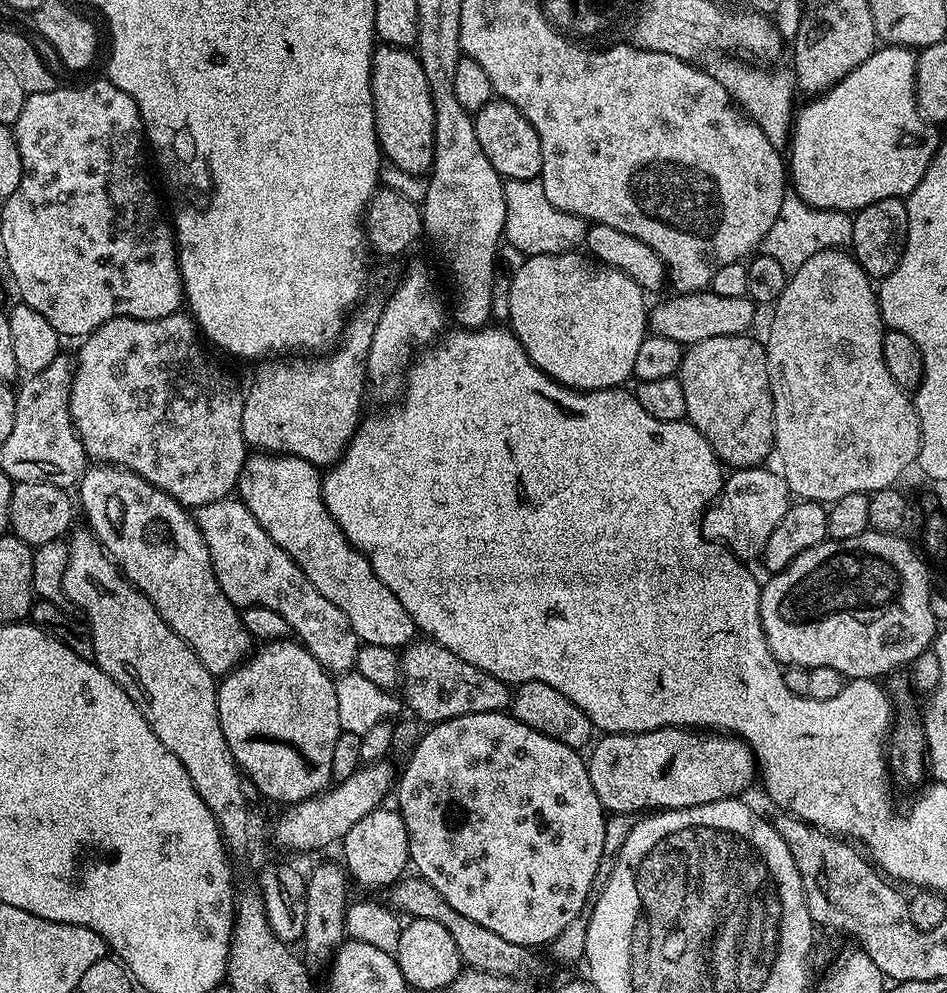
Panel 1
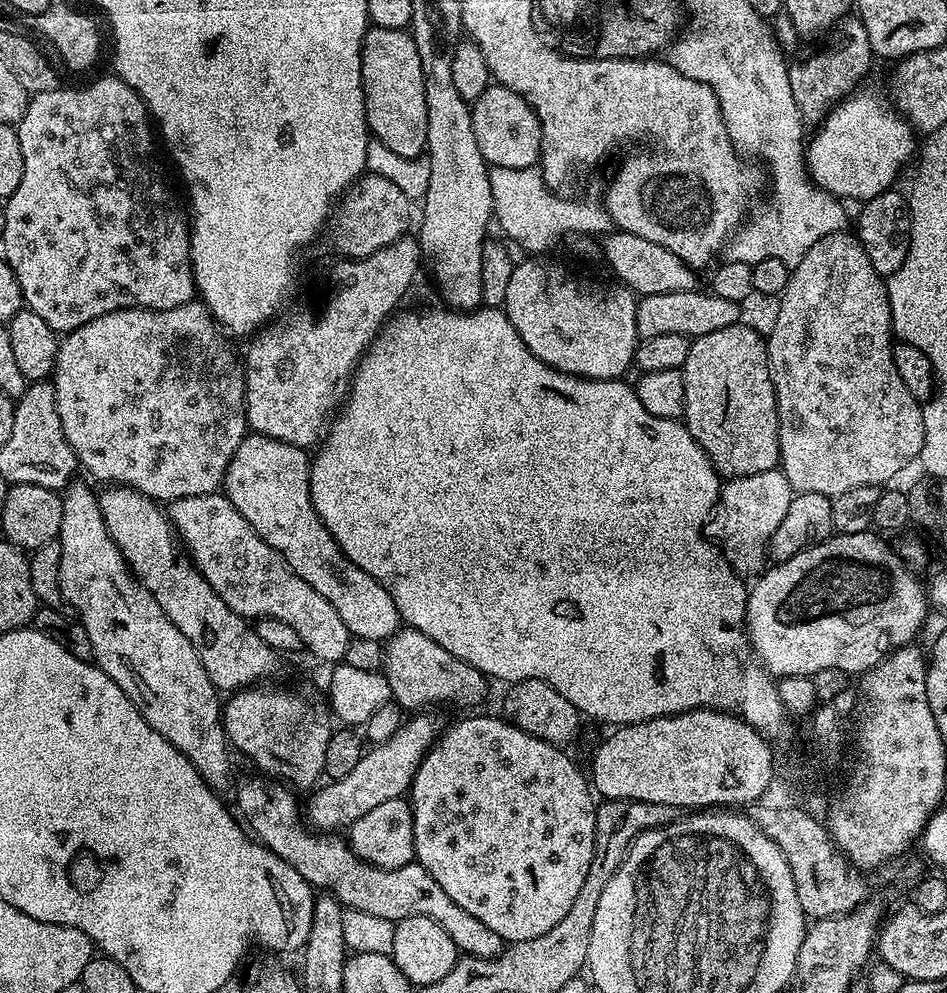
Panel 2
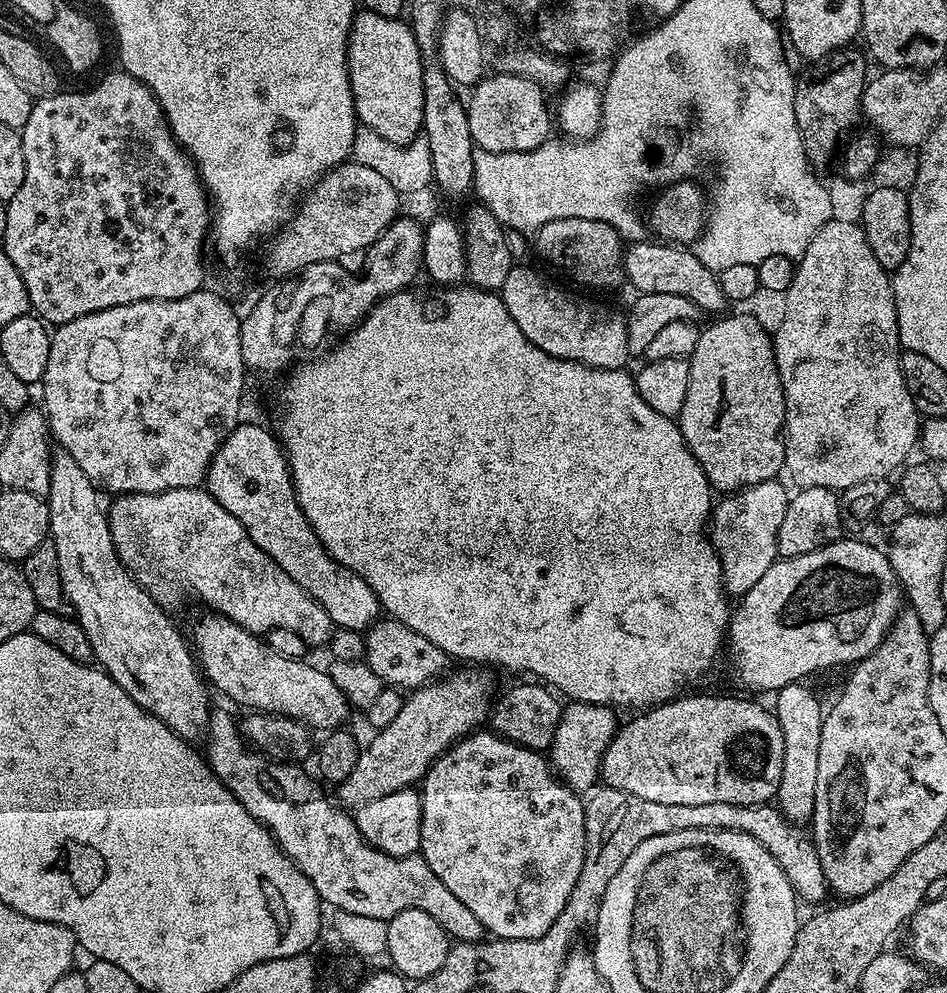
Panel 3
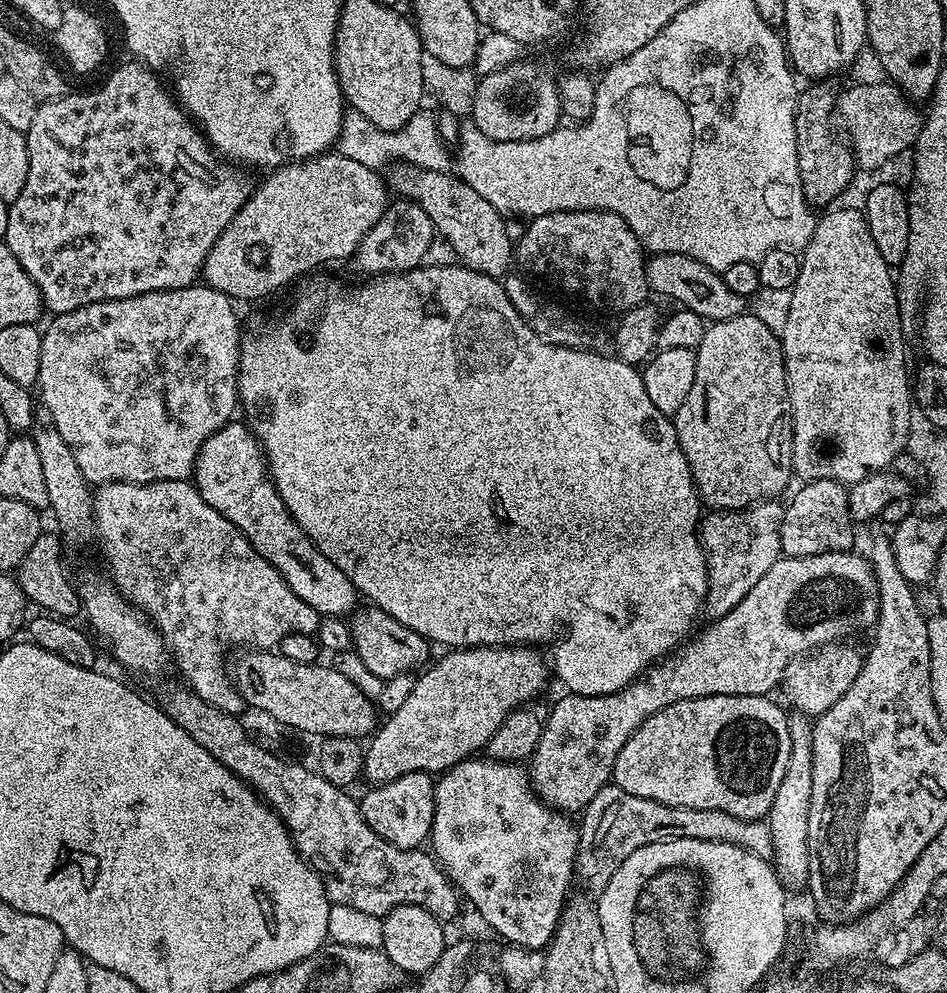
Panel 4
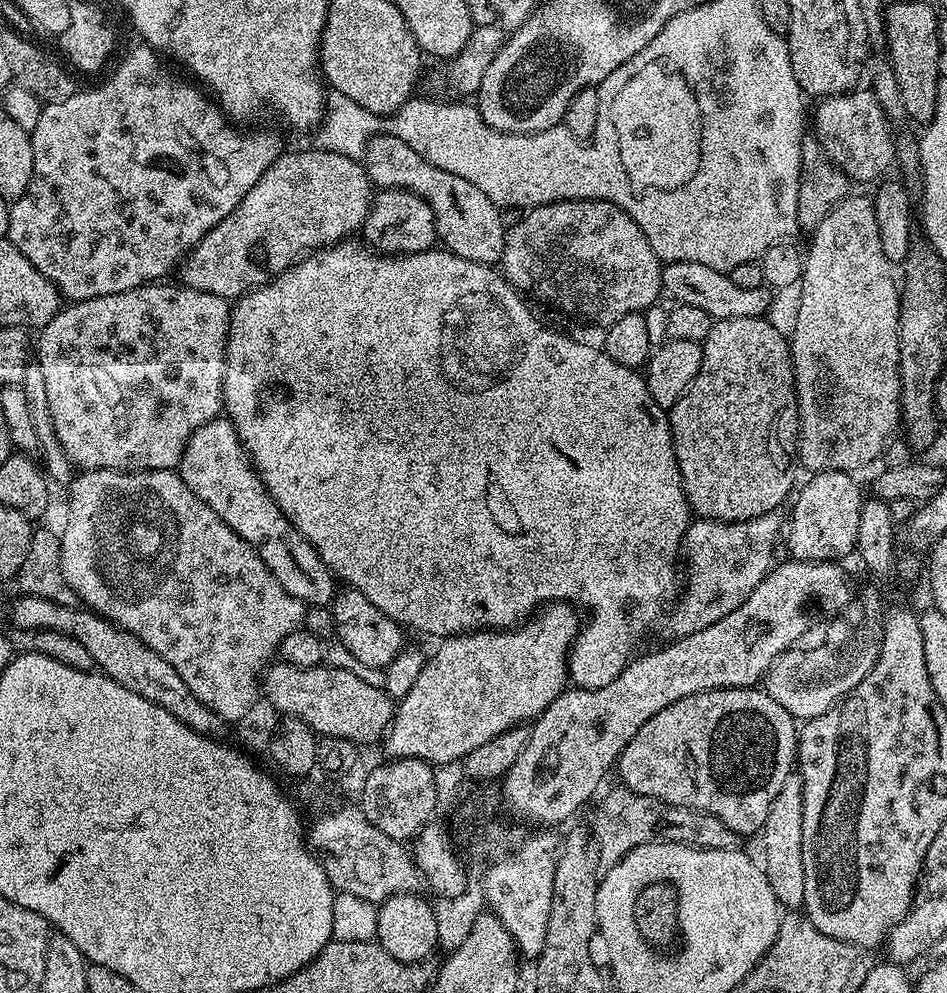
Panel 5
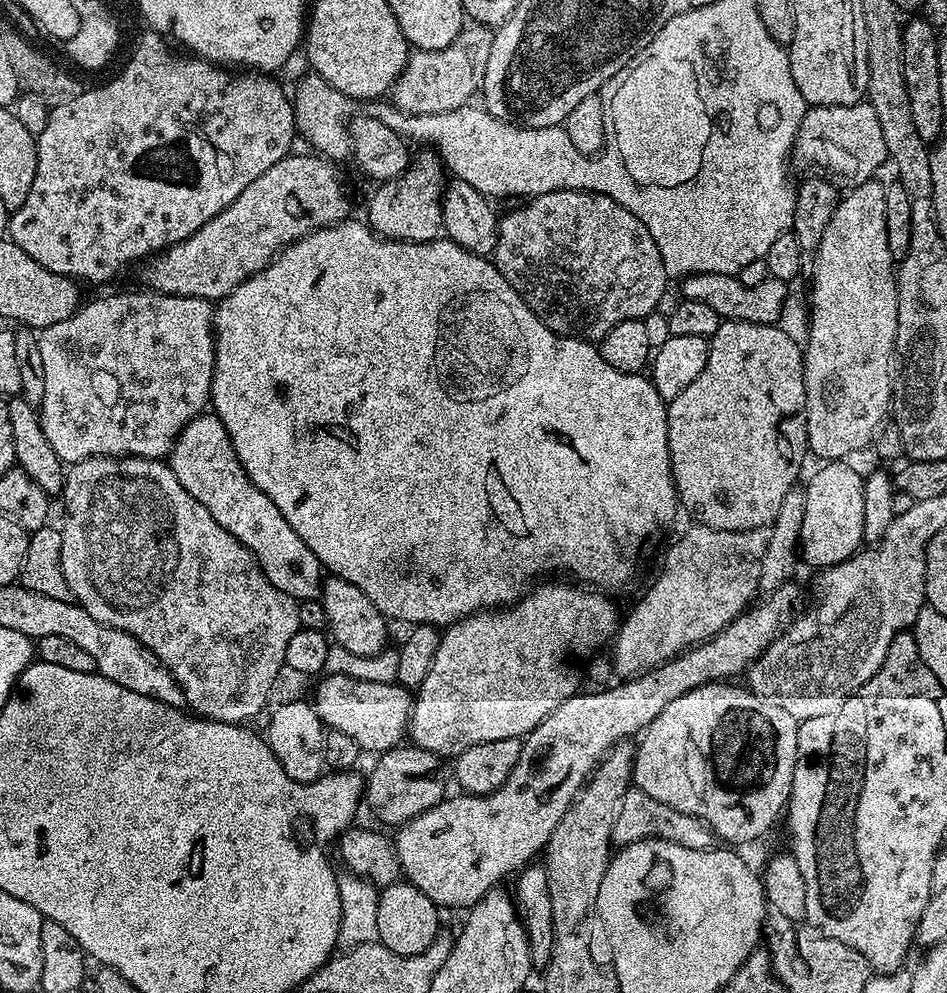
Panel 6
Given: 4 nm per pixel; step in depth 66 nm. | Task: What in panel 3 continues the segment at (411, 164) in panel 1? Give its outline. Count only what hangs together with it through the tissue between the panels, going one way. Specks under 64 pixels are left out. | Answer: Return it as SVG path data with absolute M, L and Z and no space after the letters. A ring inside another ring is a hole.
M367 10L357 11L348 31L348 77L356 119L386 142L409 144L421 135L423 124L423 72L426 60L403 19Z

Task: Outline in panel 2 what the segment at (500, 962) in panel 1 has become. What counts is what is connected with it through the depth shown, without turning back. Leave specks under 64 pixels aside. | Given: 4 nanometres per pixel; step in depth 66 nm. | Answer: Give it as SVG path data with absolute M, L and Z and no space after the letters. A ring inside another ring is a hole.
M255 775L242 781L236 788L239 815L246 824L248 819L247 827L254 833L255 839L278 854L282 862L290 862L290 866L298 870L303 883L332 895L345 909L362 910L362 914L374 914L377 918L393 922L415 916L430 918L438 922L442 930L450 934L450 938L454 938L454 946L463 955L494 958L504 951L506 941L494 934L486 922L474 918L474 914L469 914L458 906L458 902L453 902L450 894L446 894L446 890L442 890L442 886L430 878L422 865L413 862L401 868L379 868L367 864L358 858L343 835L313 830L302 822L302 804L296 801L297 793L287 783Z

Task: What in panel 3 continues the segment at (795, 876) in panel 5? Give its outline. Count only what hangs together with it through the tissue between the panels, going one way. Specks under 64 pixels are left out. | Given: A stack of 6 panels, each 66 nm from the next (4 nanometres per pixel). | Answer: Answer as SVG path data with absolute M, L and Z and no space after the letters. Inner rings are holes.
M804 682L788 684L774 696L774 715L784 739L782 778L778 782L774 800L780 813L790 822L811 821L814 798L818 794L818 742L825 709L820 708L819 698L806 685Z

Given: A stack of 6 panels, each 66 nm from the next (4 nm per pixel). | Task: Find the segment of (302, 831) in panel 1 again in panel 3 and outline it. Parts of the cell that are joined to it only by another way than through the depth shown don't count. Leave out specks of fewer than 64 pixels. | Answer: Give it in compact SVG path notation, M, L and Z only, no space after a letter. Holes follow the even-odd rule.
M464 666L461 672L449 671L405 699L398 718L379 729L369 744L361 747L360 757L350 778L338 786L338 800L344 806L359 806L374 798L386 798L394 790L419 785L430 766L447 748L481 727L489 719L494 704L492 680L480 666Z

